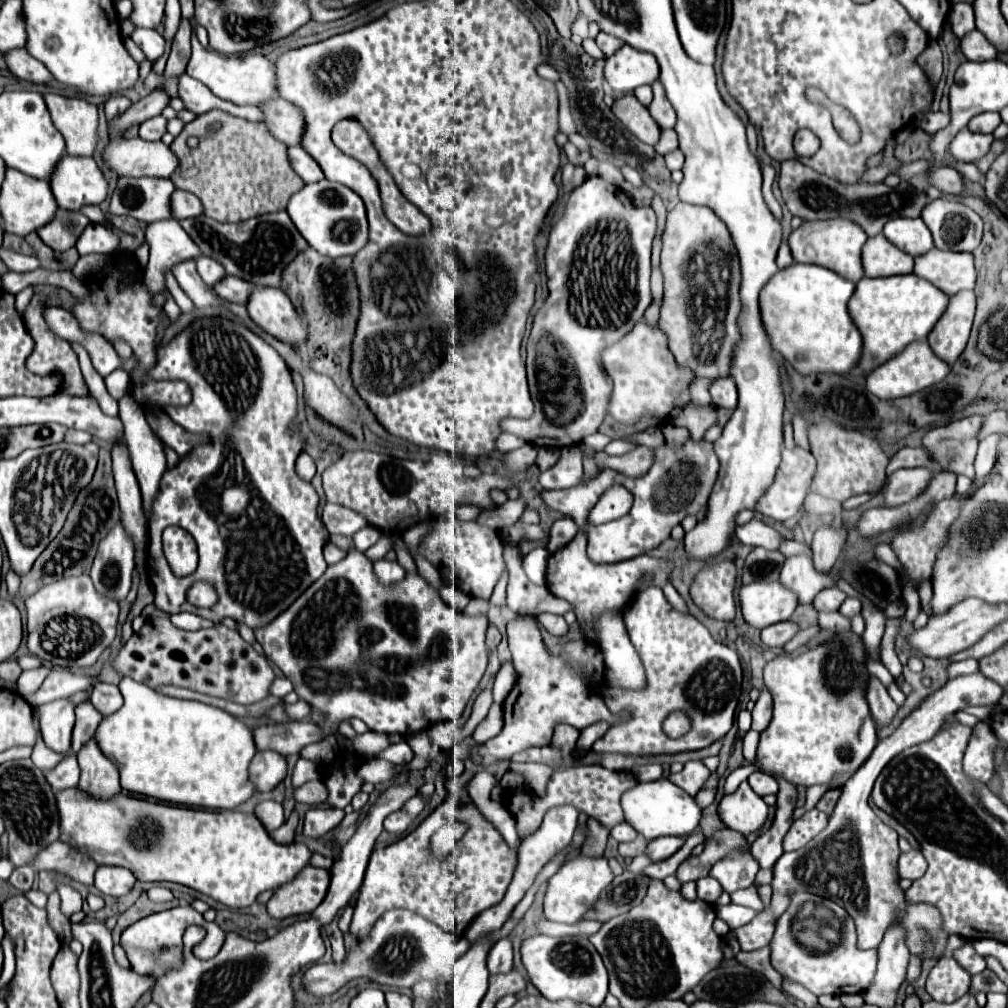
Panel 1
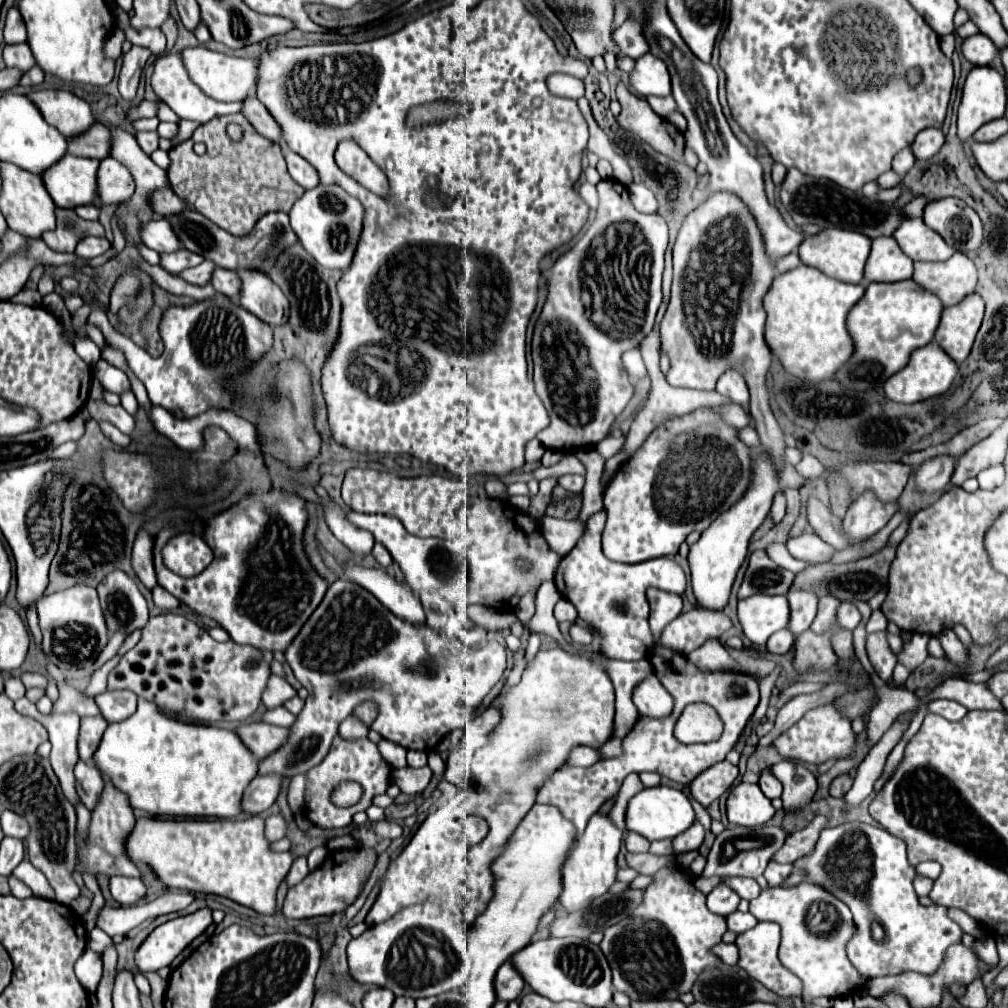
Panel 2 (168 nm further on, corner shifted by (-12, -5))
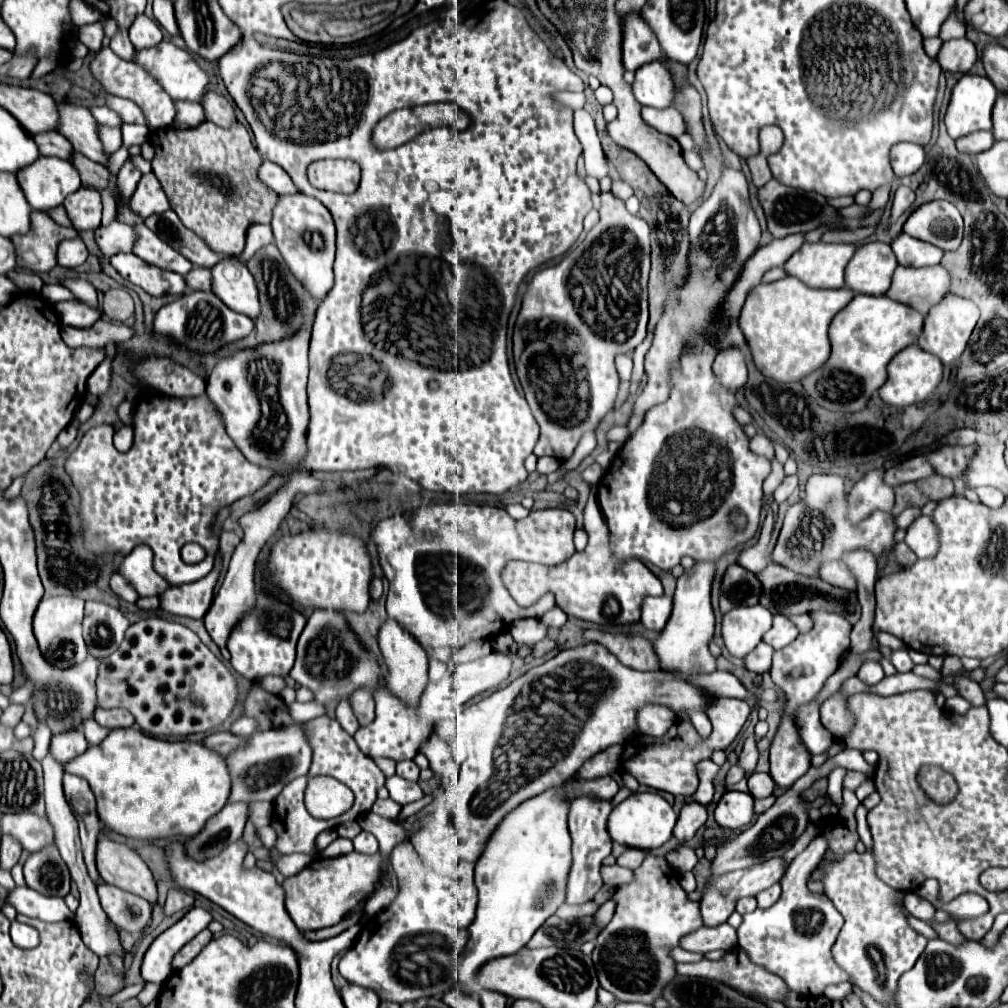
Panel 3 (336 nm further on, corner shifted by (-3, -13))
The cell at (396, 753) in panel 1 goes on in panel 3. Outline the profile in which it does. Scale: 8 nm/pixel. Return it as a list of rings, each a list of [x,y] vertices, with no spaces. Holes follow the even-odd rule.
[[[404,760],[404,762],[398,762],[396,774],[402,776],[402,778],[406,778],[406,780],[418,780],[420,768],[414,764],[414,760]]]

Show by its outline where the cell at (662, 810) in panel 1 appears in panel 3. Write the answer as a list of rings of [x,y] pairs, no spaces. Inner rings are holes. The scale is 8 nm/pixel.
[[[638,792],[630,794],[624,802],[620,802],[608,820],[608,832],[614,842],[624,846],[636,846],[640,850],[652,850],[660,848],[664,842],[672,838],[672,830],[676,824],[676,812],[674,808],[656,792]]]

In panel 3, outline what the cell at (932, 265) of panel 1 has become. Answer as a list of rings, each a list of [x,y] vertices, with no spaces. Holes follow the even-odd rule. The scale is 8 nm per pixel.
[[[940,264],[928,268],[898,266],[886,296],[916,308],[920,314],[926,316],[928,310],[934,304],[938,304],[948,292],[950,276],[944,266]]]

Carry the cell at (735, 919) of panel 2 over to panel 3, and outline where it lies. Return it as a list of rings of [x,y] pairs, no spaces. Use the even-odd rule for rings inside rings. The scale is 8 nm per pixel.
[[[720,924],[720,926],[702,926],[700,930],[688,934],[682,938],[680,946],[690,952],[700,952],[706,954],[710,950],[732,950],[736,948],[738,938],[736,938],[736,928],[730,924]]]

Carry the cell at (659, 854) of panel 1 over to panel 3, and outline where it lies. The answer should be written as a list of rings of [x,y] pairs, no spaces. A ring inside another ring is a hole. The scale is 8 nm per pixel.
[[[688,802],[680,816],[678,816],[678,822],[676,822],[676,828],[674,828],[674,836],[680,844],[688,842],[694,838],[696,830],[706,822],[706,808],[696,804],[696,802]]]

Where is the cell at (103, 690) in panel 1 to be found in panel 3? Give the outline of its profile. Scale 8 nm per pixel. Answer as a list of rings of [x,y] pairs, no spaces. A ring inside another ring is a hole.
[[[96,708],[94,712],[94,720],[104,726],[104,728],[128,728],[134,724],[134,718],[132,714],[126,710],[126,708],[110,708],[110,710],[104,710],[104,708]]]

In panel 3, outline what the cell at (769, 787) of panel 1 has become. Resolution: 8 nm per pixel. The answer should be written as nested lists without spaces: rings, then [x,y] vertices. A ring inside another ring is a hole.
[[[754,772],[748,776],[748,788],[754,798],[768,798],[774,792],[774,780],[770,778],[770,774]]]

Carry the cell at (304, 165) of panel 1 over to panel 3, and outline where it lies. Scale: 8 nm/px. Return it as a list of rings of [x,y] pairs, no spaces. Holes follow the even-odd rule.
[[[264,162],[260,166],[258,174],[260,174],[260,180],[278,194],[296,194],[298,192],[298,188],[292,184],[292,178],[288,176],[288,172],[284,172],[284,168],[280,168],[274,162]]]

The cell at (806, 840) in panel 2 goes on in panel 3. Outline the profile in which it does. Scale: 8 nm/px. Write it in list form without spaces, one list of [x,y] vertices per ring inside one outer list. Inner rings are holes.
[[[772,858],[772,860],[766,860],[764,864],[754,864],[752,868],[746,868],[746,874],[730,872],[730,874],[724,874],[724,876],[710,876],[708,882],[706,882],[704,896],[700,900],[700,912],[702,912],[704,924],[706,926],[724,924],[728,920],[728,916],[734,912],[734,906],[742,896],[756,896],[758,892],[762,892],[762,890],[770,888],[772,884],[780,882],[780,878],[784,876],[784,870],[786,870],[784,858]]]

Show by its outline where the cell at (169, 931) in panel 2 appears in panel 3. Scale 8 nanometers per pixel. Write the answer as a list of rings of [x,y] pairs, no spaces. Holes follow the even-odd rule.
[[[190,908],[188,914],[174,926],[164,930],[146,950],[140,974],[146,982],[162,984],[172,974],[172,956],[190,942],[198,932],[202,932],[212,922],[212,916],[202,908]]]

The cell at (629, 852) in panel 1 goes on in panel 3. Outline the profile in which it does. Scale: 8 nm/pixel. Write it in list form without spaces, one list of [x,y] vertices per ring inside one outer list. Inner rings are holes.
[[[614,864],[614,866],[602,866],[604,884],[610,884],[610,886],[628,884],[628,882],[632,882],[632,876],[634,876],[632,870],[622,868],[622,866],[618,866],[618,864]]]

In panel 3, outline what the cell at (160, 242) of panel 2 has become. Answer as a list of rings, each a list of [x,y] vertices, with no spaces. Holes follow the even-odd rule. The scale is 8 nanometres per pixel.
[[[112,222],[110,226],[100,226],[96,230],[96,242],[104,256],[114,256],[118,252],[132,252],[132,244],[136,242],[134,226]]]

